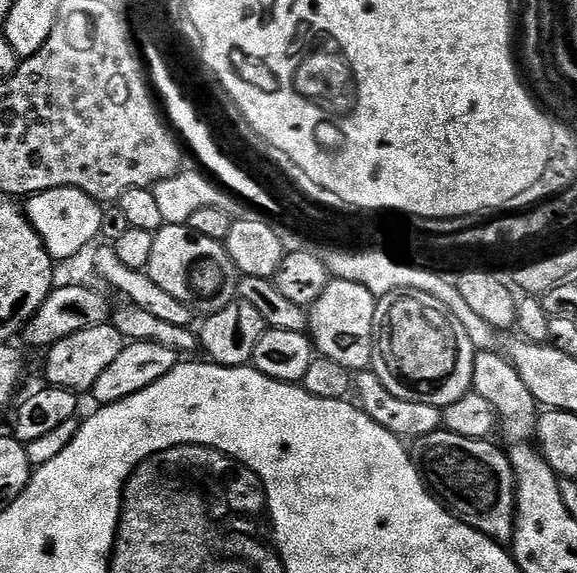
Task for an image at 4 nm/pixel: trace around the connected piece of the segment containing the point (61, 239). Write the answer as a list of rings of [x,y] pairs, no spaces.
[[[61,187],[48,189],[29,196],[24,203],[24,214],[30,224],[40,233],[44,245],[48,249],[50,258],[55,261],[70,259],[78,255],[102,231],[103,204],[88,197],[80,189]]]

